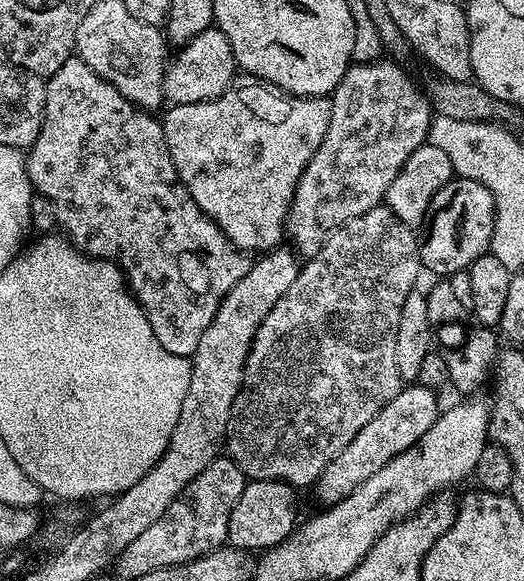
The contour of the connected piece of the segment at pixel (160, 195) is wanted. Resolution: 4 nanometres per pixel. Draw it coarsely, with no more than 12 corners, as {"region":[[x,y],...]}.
{"region":[[83,59],[46,79],[31,188],[193,356],[252,259],[161,122]]}

